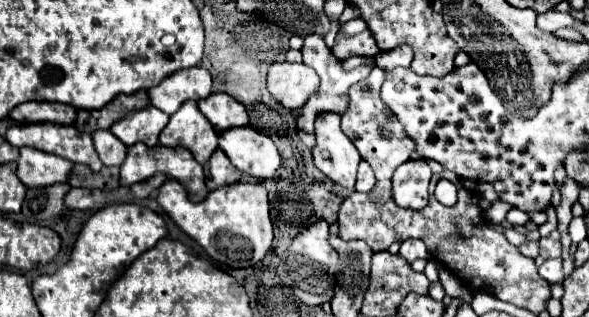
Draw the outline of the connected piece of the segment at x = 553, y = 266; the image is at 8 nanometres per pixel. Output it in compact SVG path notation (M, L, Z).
M551 258L551 260L545 260L539 268L539 274L541 278L545 278L549 284L555 284L555 282L563 282L563 268L561 268L563 260L561 258Z

